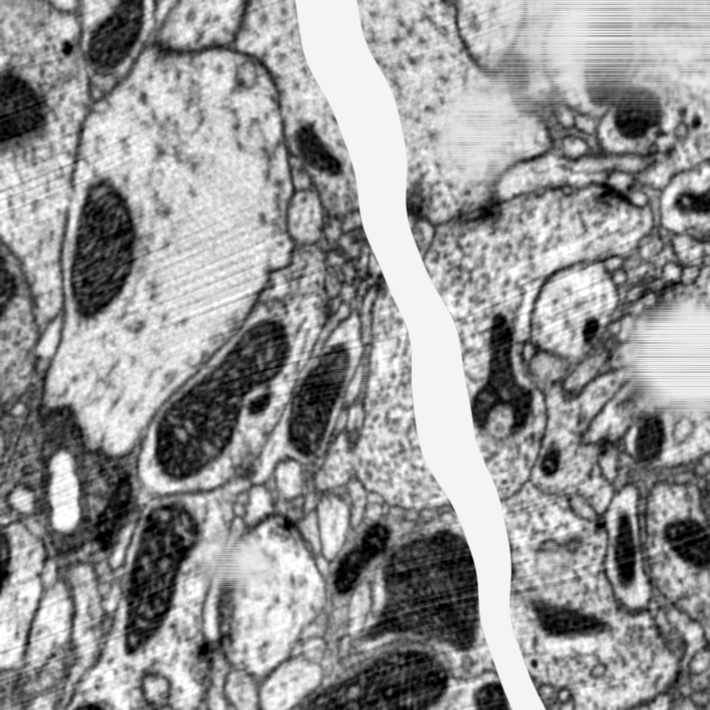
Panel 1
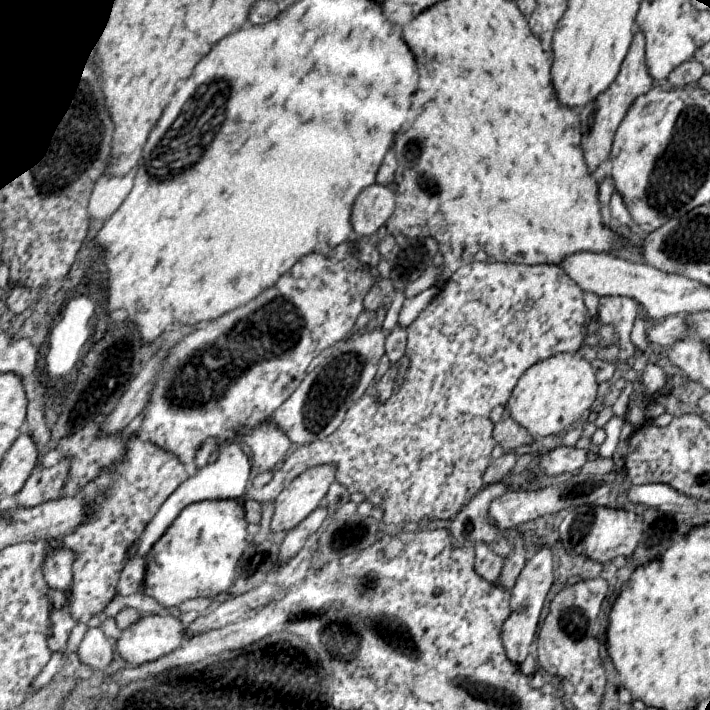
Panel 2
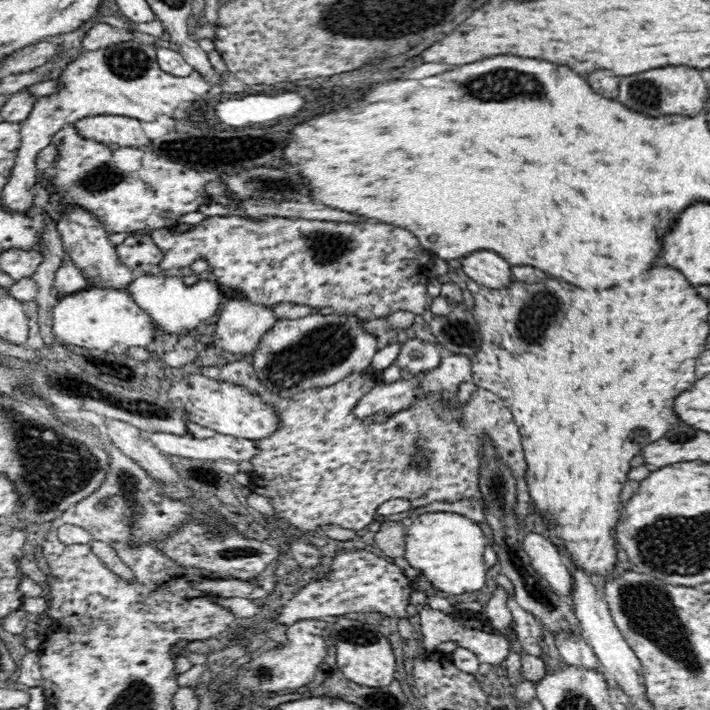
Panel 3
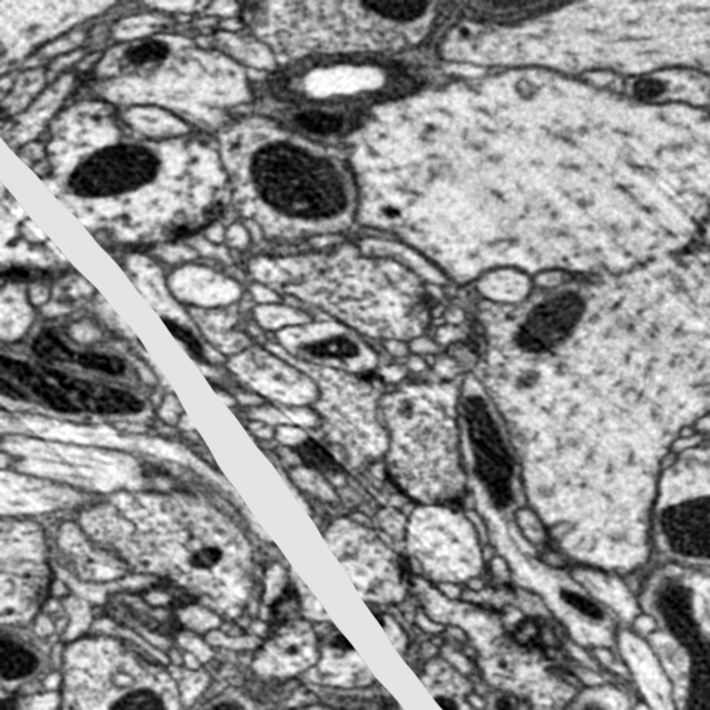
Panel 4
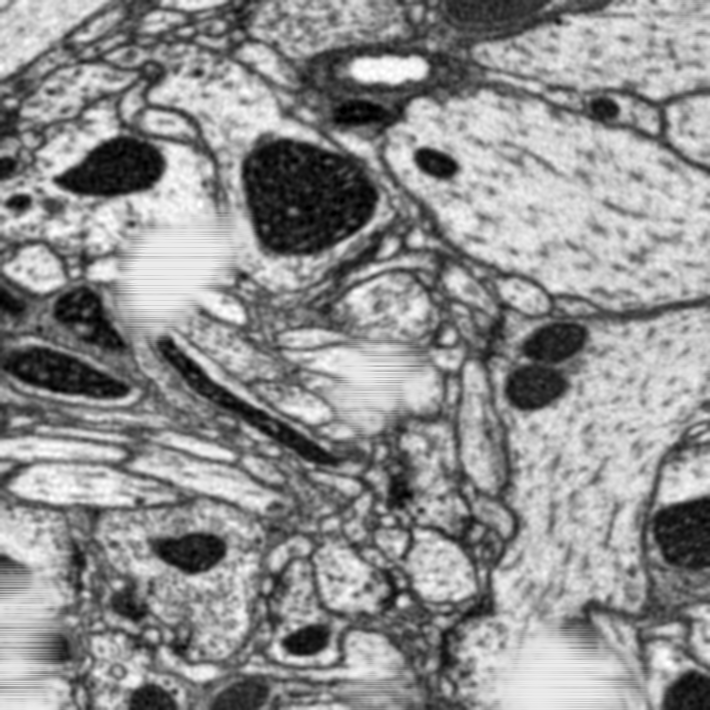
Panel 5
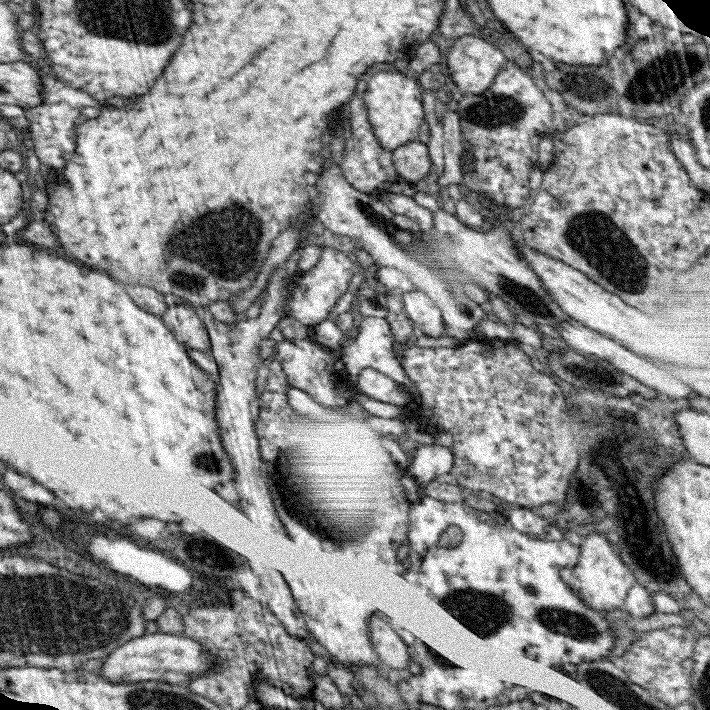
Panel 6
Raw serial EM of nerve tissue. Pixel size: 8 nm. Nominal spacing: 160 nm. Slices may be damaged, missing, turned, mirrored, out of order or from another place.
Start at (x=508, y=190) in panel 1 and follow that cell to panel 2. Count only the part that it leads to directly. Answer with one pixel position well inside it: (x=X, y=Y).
(x=662, y=294)

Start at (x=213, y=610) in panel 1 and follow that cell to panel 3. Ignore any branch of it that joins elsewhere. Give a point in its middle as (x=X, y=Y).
(x=170, y=304)

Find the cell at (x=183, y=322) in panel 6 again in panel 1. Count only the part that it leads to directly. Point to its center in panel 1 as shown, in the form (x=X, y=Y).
(x=306, y=219)

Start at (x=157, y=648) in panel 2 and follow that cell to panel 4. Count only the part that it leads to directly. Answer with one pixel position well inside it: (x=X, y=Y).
(x=4, y=313)

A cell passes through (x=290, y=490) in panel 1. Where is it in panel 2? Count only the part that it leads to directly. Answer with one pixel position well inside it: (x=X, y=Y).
(x=268, y=443)

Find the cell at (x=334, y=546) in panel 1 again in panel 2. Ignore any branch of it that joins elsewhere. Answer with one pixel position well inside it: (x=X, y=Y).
(x=302, y=497)

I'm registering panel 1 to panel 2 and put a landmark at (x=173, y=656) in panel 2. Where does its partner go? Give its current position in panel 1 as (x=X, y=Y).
(x=296, y=694)

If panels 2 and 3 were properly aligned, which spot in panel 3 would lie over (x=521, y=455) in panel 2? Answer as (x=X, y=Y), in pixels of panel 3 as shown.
(x=372, y=555)

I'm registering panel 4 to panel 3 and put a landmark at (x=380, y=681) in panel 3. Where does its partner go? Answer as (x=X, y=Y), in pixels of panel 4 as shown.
(x=355, y=690)

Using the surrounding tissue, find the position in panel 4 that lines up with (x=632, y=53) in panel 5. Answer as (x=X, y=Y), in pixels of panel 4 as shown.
(x=687, y=34)

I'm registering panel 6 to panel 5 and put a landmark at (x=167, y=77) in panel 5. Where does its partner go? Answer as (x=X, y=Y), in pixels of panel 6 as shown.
(x=390, y=694)

